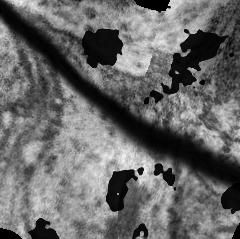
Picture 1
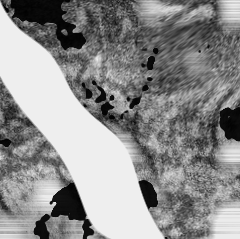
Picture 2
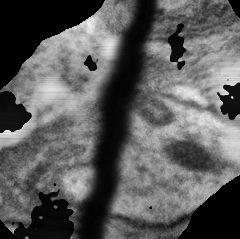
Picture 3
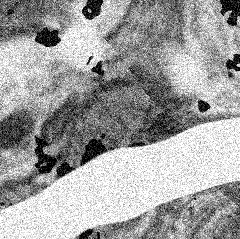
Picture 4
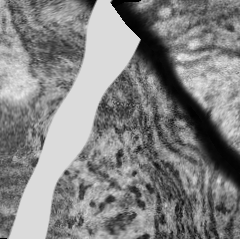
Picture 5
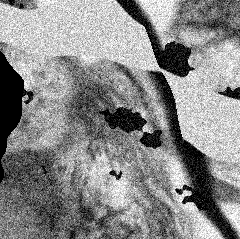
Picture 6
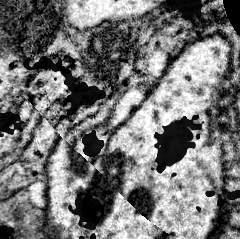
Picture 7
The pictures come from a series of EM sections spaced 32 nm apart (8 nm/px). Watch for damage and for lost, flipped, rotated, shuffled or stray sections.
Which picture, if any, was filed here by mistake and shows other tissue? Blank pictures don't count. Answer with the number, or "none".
2

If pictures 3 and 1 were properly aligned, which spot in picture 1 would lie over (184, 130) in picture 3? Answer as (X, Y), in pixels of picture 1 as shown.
(149, 177)

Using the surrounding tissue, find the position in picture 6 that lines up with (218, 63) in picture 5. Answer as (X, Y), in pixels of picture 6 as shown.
(221, 54)

